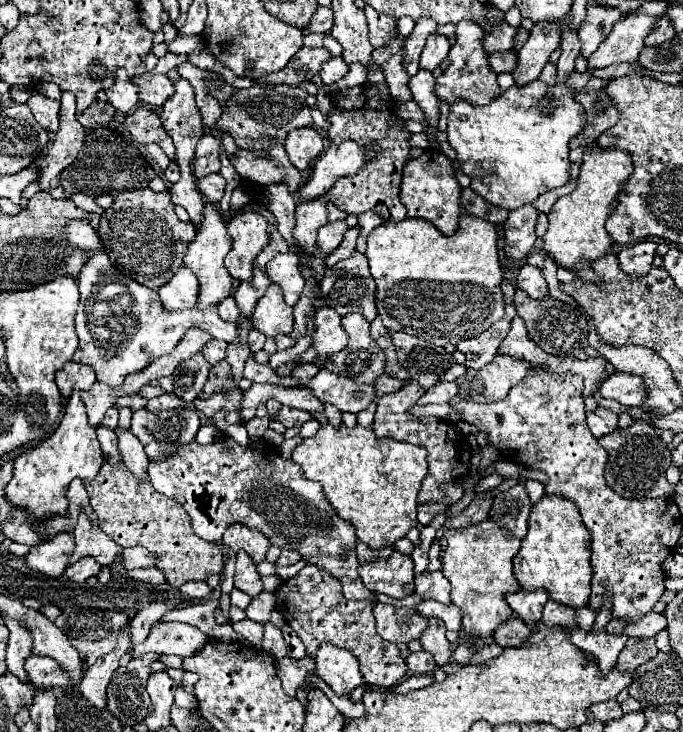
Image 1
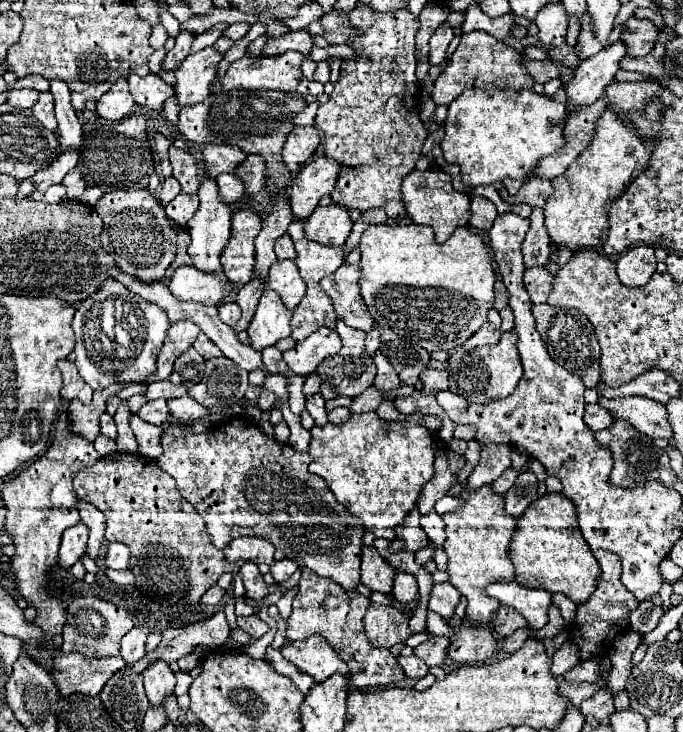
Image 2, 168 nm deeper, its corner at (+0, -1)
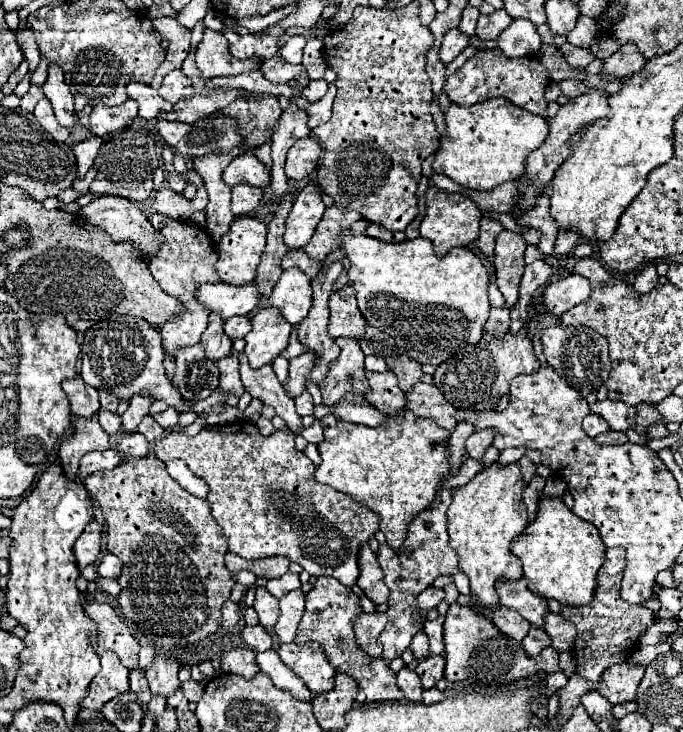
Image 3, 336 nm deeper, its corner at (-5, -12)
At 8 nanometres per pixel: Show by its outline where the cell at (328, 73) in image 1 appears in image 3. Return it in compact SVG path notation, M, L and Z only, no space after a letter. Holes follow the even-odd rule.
M311 80L307 88L303 88L303 96L309 100L309 102L315 102L319 98L323 98L327 94L327 88L329 84L325 80Z

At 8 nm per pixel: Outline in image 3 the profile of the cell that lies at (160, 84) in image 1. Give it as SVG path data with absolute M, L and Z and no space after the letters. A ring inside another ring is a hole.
M129 82L127 84L127 94L137 100L137 104L139 104L139 116L145 118L145 120L153 120L153 118L157 118L157 114L161 110L169 110L173 106L171 102L163 100L157 94L157 90L153 90L151 86L141 84L141 82Z

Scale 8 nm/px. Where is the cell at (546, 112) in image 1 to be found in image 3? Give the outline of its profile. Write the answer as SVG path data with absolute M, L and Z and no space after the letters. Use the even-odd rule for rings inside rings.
M491 98L469 108L451 104L445 112L447 132L433 160L433 172L449 176L453 182L471 190L491 190L503 182L519 180L525 172L527 156L543 144L549 122L531 114L505 98Z

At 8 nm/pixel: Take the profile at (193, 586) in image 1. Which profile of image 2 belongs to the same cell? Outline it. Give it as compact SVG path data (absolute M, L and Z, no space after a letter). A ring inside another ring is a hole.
M214 585L212 589L206 591L206 595L202 597L202 603L204 603L204 605L218 605L218 603L222 603L224 595L226 595L226 591L224 591L222 587Z

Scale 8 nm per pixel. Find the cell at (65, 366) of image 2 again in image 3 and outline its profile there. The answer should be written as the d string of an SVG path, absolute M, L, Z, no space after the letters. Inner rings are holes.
M79 376L63 380L63 390L71 402L71 412L75 416L91 418L99 410L99 392L91 386L87 386Z

